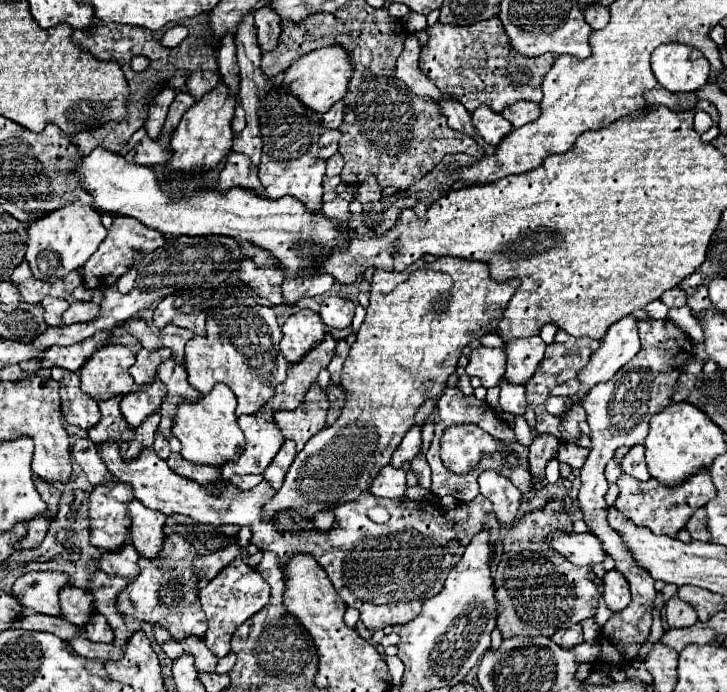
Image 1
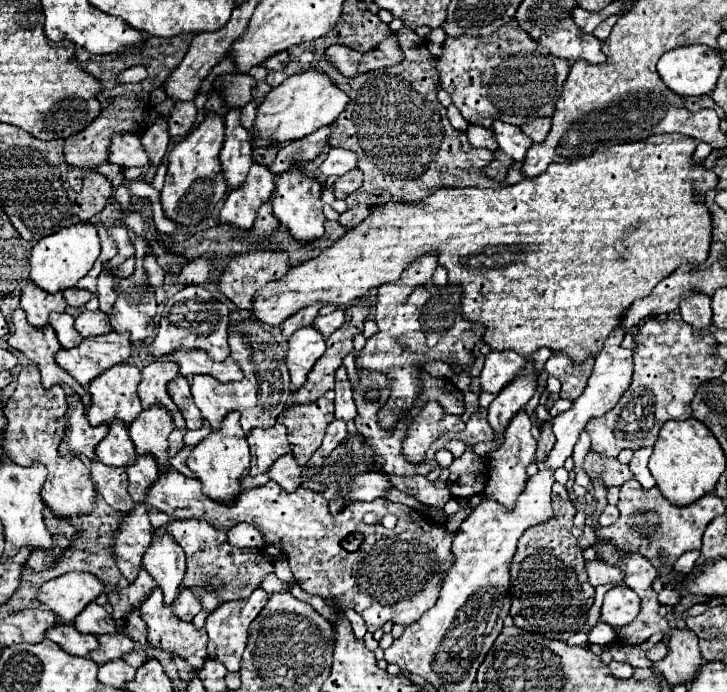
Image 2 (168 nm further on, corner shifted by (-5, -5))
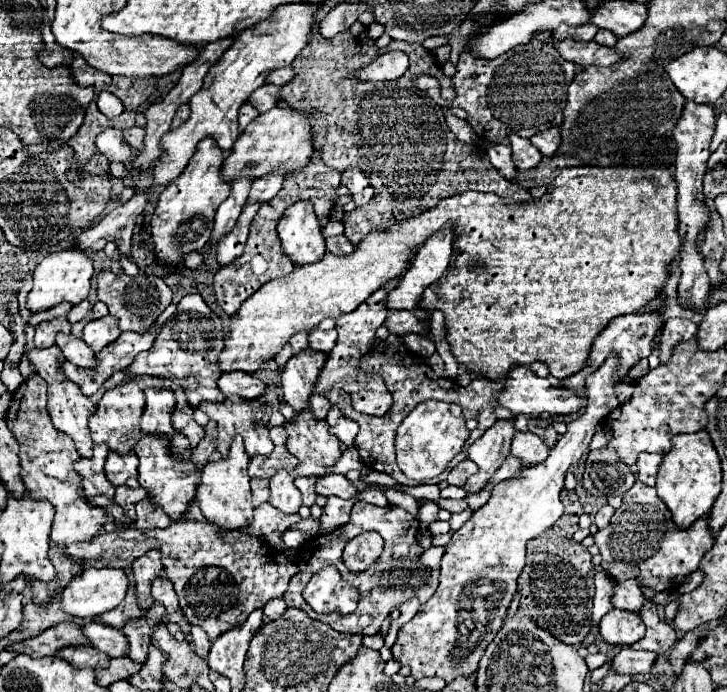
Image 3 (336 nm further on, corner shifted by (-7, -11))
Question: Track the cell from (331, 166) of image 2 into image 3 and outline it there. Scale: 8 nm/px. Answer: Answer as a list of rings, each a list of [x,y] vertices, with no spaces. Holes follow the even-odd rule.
[[[347,169],[347,171],[343,173],[341,181],[347,185],[347,189],[349,189],[351,193],[359,193],[359,191],[363,191],[365,187],[371,185],[371,183],[369,183],[369,177],[367,177],[363,171],[359,171],[359,169]]]

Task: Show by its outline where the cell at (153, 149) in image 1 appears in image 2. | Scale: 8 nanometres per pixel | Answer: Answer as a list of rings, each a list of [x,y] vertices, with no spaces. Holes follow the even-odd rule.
[[[115,135],[111,143],[111,163],[121,167],[143,167],[147,169],[149,157],[137,135]]]

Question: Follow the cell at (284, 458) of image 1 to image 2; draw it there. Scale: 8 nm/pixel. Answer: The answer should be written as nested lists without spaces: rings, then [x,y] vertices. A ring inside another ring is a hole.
[[[289,453],[289,455],[283,455],[283,457],[279,457],[277,461],[275,461],[275,465],[271,465],[271,469],[267,471],[267,475],[275,481],[275,483],[279,483],[279,487],[283,489],[283,491],[295,491],[297,487],[299,487],[299,475],[301,475],[301,469],[303,467],[299,467],[297,465],[297,461],[295,461],[295,457]]]

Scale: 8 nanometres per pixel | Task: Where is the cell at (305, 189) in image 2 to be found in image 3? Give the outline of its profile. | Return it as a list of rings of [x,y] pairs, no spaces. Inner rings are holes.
[[[299,201],[289,207],[277,225],[277,233],[283,253],[295,265],[315,263],[325,255],[323,233],[309,201]]]

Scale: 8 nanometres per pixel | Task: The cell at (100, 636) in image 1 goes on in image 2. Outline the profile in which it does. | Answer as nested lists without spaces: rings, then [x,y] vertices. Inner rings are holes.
[[[113,633],[113,635],[103,635],[103,637],[97,637],[99,639],[99,647],[89,653],[87,657],[93,659],[97,665],[101,663],[107,663],[111,659],[117,659],[117,657],[123,657],[125,653],[129,653],[135,643],[125,635],[125,633]]]

